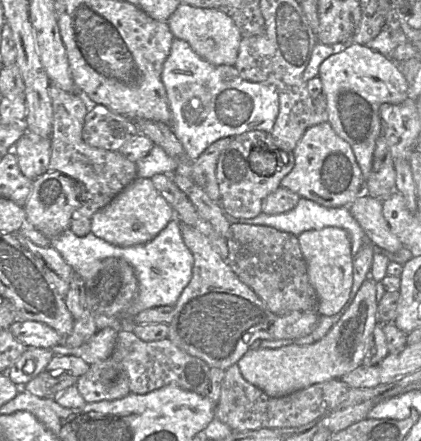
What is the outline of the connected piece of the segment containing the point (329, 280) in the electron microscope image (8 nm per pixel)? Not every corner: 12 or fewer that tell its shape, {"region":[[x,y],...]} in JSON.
{"region":[[337,227],[297,236],[318,313],[337,314],[353,283],[351,241]]}

